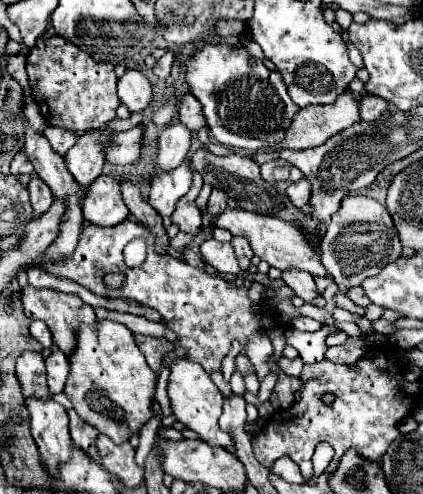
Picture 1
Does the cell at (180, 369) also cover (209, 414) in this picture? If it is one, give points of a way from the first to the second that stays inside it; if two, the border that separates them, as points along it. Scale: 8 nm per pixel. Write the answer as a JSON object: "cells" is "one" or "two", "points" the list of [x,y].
{"cells":"one","points":[[197,393]]}

